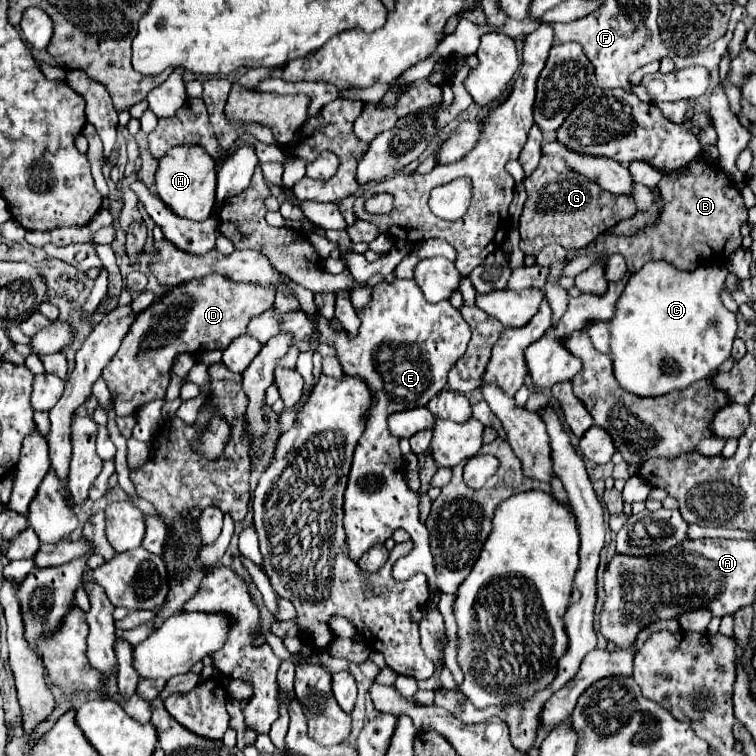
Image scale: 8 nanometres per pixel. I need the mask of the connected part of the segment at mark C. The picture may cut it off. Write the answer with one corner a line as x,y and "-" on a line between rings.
649,261
645,263
637,273
633,273
625,285
625,291
621,293
619,301
617,301
617,313
611,319
611,359
613,359
613,369
615,369
615,377
619,381
619,385
629,391
635,393
639,397
661,397
667,395
671,391
681,391
685,387
689,387
691,383
705,379
709,373
713,373
723,361
727,361
731,357
731,343
735,339
735,331
737,331
737,321
735,321
735,313
731,313
723,301
721,301
721,291
725,289
725,275
727,275
727,267
716,263
702,263
699,269
695,271
681,271
677,267
673,267
671,263
657,263
657,261

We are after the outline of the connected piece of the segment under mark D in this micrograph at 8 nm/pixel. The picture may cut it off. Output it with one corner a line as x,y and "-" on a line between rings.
205,275
173,287
163,297
141,311
121,349
103,371
103,379
115,397
115,413
131,415
141,405
153,399
163,399
169,385
171,365
181,353
203,353
211,349
223,351
231,339
245,333
245,327
261,311
267,311
275,301
273,287
257,287
257,283
233,283
225,275

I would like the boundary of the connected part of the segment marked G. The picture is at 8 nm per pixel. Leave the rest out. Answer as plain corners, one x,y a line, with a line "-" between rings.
543,155
539,167
525,179
527,201
521,213
521,249
525,255
537,255
547,243
559,243
565,249
589,245
597,235
609,231
623,219
637,213
631,195
613,195
603,191
591,179
575,173
563,159

